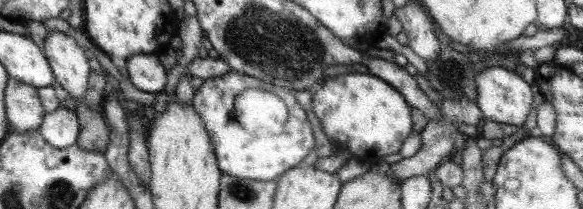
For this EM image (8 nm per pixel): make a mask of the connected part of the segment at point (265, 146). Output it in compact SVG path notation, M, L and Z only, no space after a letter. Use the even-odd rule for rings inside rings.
M229 71L219 77L203 80L194 91L191 104L201 116L222 174L251 181L276 180L284 171L302 165L303 157L314 149L311 125L305 116L305 110L297 103L293 93L254 77ZM247 88L267 90L284 101L288 116L281 133L275 133L275 127L263 127L263 125L259 125L257 129L247 125L243 128L235 119L233 114L235 96Z

